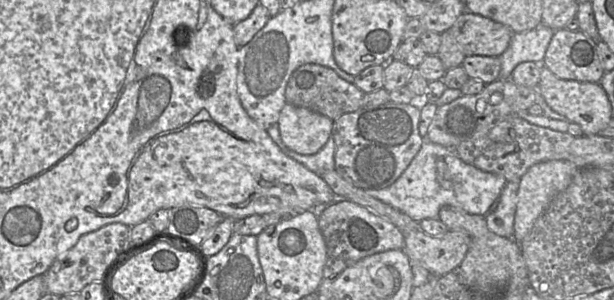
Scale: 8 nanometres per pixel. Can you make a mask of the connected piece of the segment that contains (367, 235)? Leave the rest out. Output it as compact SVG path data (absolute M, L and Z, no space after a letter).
M350 201L328 205L319 215L318 224L326 243L323 279L337 276L365 257L404 248L404 234L395 225Z

